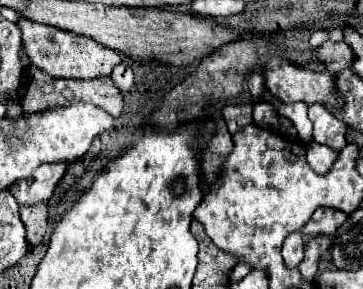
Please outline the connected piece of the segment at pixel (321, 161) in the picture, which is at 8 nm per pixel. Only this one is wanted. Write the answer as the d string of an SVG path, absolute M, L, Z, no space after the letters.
M308 142L308 150L306 150L306 158L308 158L308 164L314 172L318 174L324 174L330 170L330 166L336 162L338 158L338 152L330 150L328 146L322 146L318 142Z

